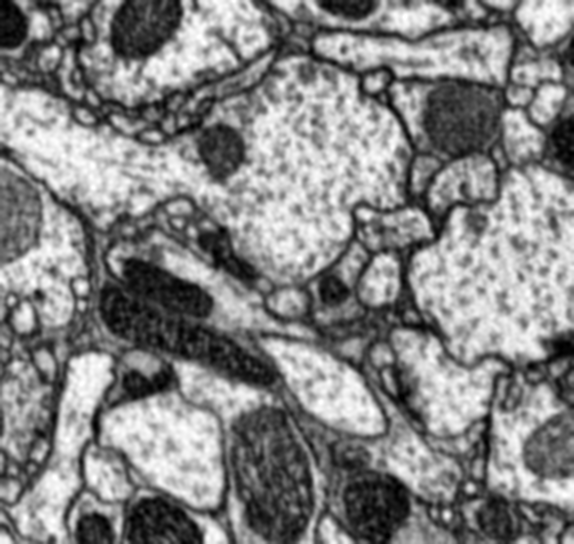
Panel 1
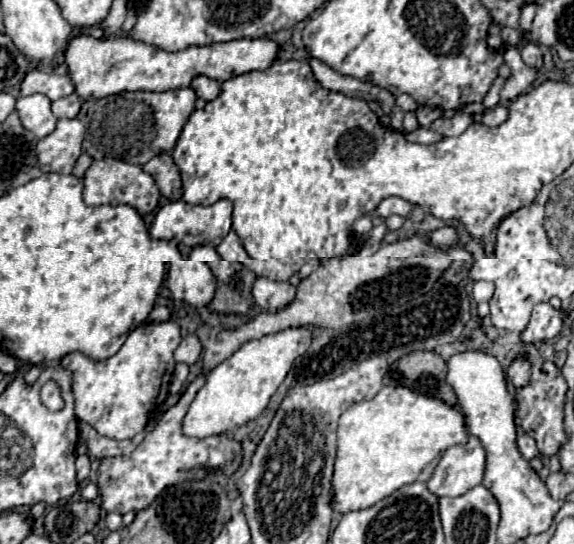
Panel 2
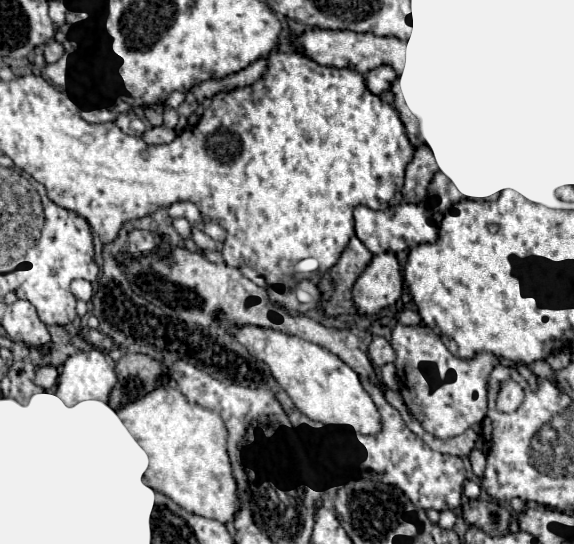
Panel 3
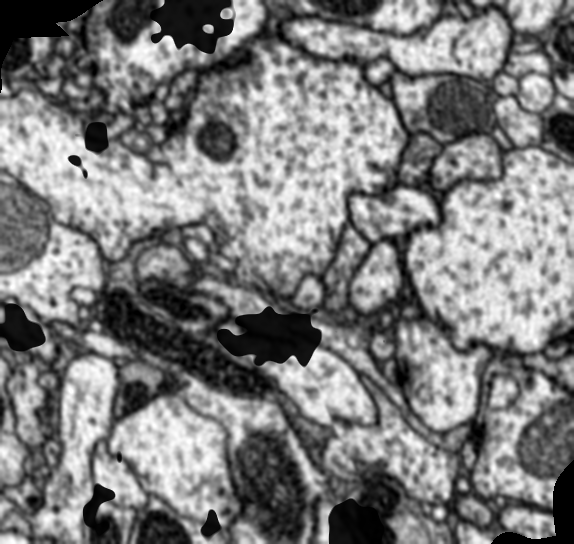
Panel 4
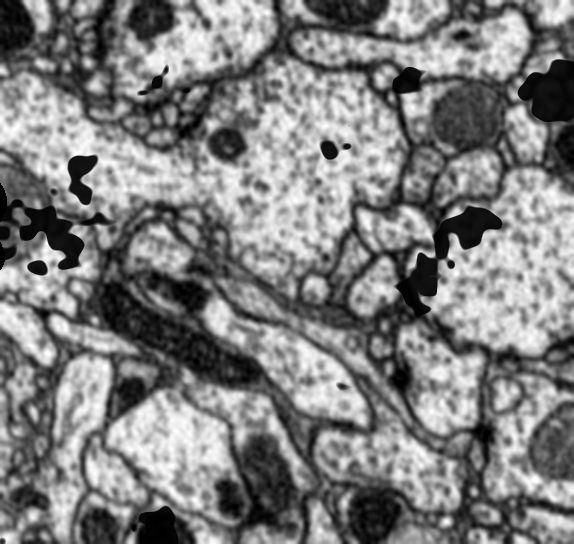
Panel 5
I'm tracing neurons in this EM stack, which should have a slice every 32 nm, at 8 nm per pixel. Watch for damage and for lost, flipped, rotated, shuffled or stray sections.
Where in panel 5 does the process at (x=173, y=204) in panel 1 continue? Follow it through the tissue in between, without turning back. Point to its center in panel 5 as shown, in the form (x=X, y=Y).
(x=194, y=215)

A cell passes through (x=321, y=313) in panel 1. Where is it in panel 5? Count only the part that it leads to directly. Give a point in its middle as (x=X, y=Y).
(x=355, y=258)

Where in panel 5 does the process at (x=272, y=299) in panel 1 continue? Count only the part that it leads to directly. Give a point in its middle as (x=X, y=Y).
(x=316, y=288)

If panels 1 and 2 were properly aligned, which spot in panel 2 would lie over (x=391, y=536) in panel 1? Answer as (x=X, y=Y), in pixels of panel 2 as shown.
(x=172, y=540)

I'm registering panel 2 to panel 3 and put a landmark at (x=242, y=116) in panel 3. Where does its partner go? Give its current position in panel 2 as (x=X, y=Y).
(x=337, y=118)

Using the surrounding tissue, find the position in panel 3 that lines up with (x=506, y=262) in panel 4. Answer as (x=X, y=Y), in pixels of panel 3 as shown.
(x=498, y=281)

